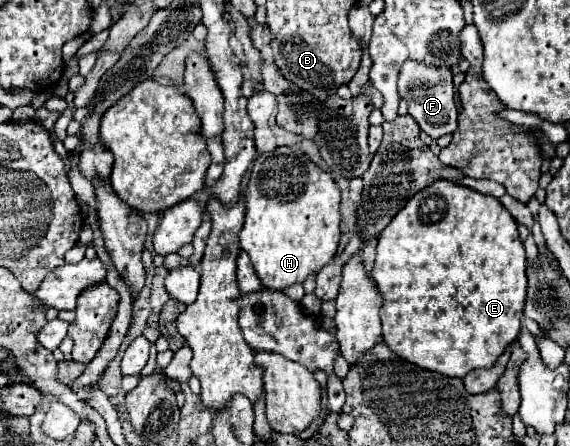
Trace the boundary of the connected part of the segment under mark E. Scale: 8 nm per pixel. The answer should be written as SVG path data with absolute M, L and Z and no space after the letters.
M448 180L434 182L426 190L420 190L418 194L414 194L414 198L392 218L390 226L386 226L382 230L382 234L378 236L376 262L374 262L372 276L374 276L378 288L380 288L382 296L384 296L384 304L382 304L382 310L380 310L384 342L400 358L404 358L404 360L408 360L408 362L412 362L412 364L416 364L420 368L434 370L434 372L440 372L440 374L446 374L446 376L464 378L470 370L490 368L498 360L498 356L506 350L506 346L518 338L520 318L524 314L524 302L526 302L526 290L528 290L526 252L524 252L524 246L520 242L520 236L518 236L518 222L500 204L500 200L492 198L490 194L480 194L480 192L468 188L468 186L462 186L462 184L456 184L456 182L448 182Z

